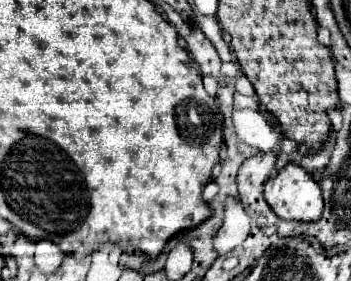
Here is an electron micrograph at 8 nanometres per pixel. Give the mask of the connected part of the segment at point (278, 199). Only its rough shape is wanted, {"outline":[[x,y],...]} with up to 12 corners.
{"outline":[[300,165],[264,187],[284,221],[318,221],[322,191]]}

